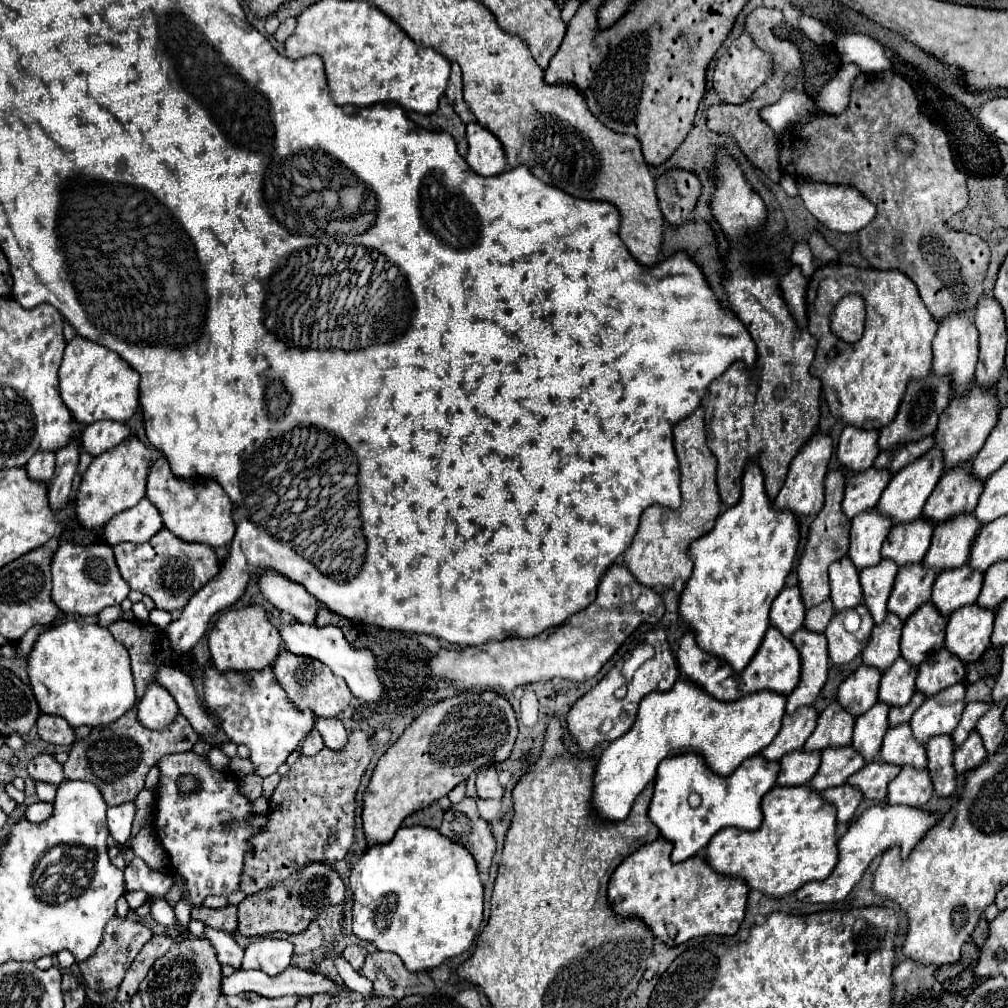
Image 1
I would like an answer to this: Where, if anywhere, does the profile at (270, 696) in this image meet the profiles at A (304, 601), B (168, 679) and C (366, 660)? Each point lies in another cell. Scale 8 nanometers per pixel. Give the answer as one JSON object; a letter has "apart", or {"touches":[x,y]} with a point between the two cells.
{"A":"apart","B":{"touches":[208,712]},"C":"apart"}

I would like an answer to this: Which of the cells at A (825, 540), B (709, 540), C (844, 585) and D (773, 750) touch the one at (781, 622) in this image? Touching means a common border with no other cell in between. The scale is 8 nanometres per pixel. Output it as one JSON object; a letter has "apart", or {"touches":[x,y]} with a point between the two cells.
{"A":{"touches":[801,597]},"B":{"touches":[771,605]},"C":"apart","D":"apart"}

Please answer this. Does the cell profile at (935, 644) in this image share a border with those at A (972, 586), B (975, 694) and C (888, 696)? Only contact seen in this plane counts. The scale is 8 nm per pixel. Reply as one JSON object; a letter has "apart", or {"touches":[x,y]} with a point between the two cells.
{"A":{"touches":[937,610]},"B":"apart","C":{"touches":[907,661]}}

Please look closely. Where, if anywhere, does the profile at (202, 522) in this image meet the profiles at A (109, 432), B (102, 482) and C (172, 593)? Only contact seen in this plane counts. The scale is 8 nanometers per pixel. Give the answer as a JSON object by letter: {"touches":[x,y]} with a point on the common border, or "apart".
{"A":"apart","B":{"touches":[146,477]},"C":{"touches":[188,540]}}

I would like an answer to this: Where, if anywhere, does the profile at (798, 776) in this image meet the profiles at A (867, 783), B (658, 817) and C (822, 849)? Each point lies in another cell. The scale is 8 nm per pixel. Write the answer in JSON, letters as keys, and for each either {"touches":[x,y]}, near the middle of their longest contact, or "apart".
{"A":"apart","B":{"touches":[777,773]},"C":{"touches":[791,786]}}

